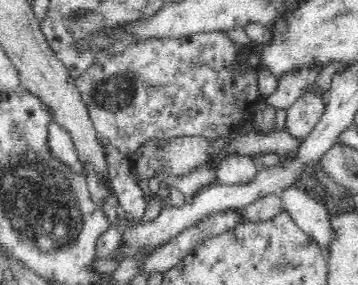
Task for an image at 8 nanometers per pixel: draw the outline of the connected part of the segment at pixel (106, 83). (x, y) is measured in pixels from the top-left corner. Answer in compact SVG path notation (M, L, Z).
M227 32L185 34L182 38L148 40L145 44L132 45L115 56L101 58L81 76L71 76L71 79L85 101L95 132L127 156L151 139L183 135L207 139L223 137L251 118L253 108L263 100L263 96L257 88L258 73L245 69L247 65L239 65L239 52L240 47L229 38Z

